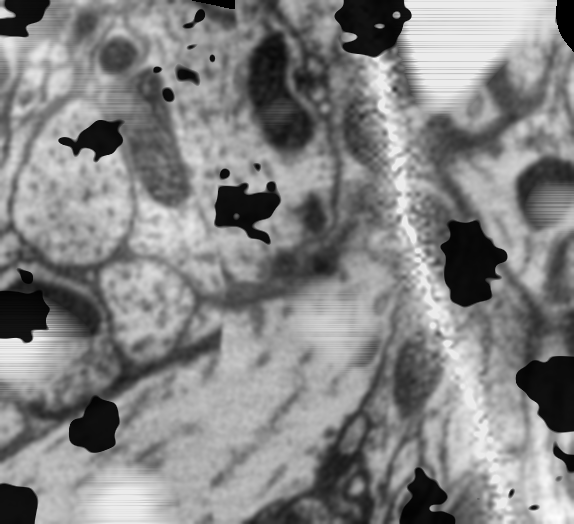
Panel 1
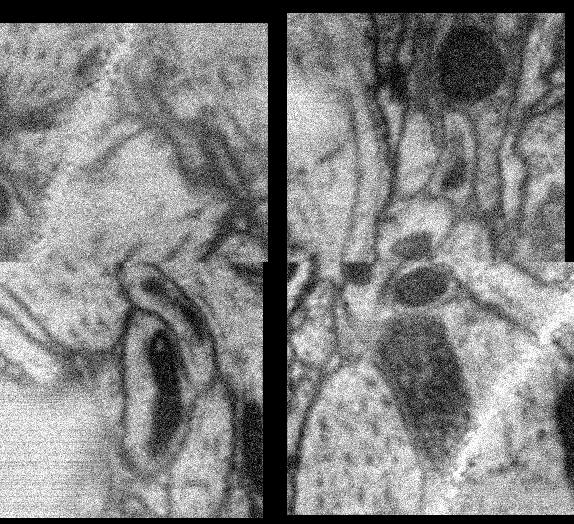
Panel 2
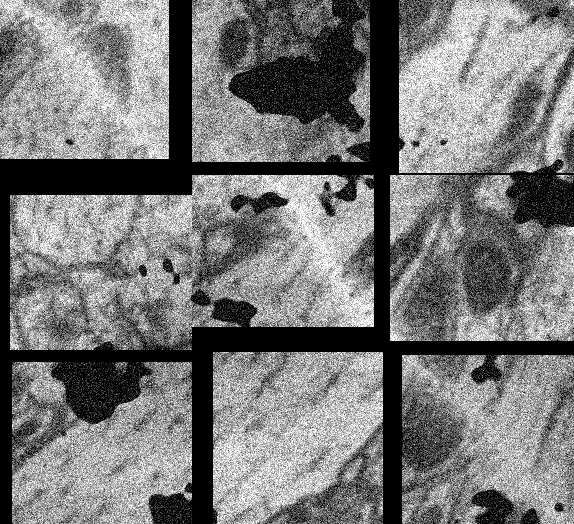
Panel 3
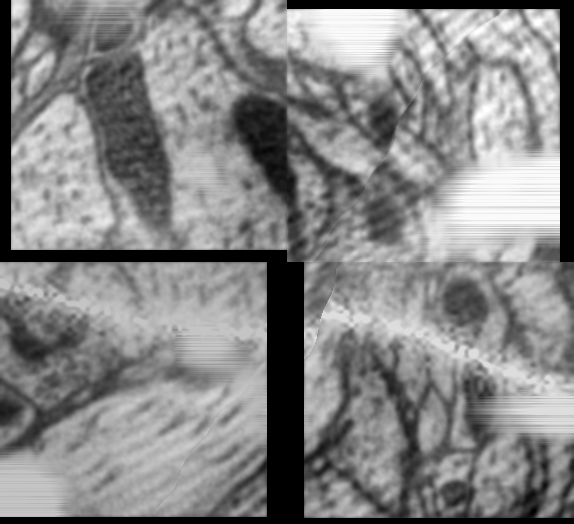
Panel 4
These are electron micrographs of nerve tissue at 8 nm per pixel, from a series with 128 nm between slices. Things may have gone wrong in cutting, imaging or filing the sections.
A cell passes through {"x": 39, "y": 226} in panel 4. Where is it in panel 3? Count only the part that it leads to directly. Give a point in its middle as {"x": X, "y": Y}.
{"x": 44, "y": 149}

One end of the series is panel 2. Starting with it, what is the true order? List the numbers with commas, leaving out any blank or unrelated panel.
2, 4, 1, 3

